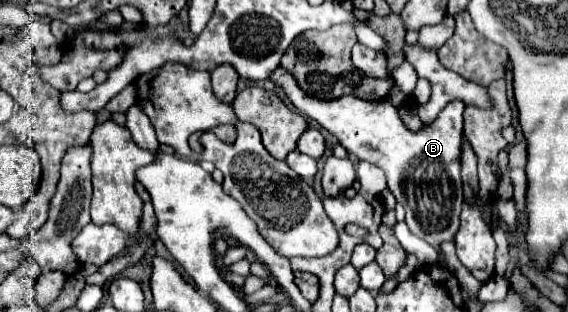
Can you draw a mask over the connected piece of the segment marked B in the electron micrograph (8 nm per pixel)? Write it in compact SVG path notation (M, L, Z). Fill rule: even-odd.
M276 68L272 72L272 80L286 90L292 104L300 112L322 124L330 134L334 134L340 140L340 144L348 150L348 154L358 156L360 160L372 162L382 170L386 170L388 188L394 192L396 200L404 206L406 224L412 234L420 236L436 250L440 250L442 242L454 240L454 234L458 232L460 224L458 216L464 202L462 180L460 180L464 102L458 100L450 102L430 128L422 128L420 132L412 134L388 100L364 102L356 96L342 96L338 100L324 102L318 98L310 98L300 90L296 80L282 68ZM382 120L384 120L384 132L374 132L374 128L368 128L368 124L370 126L380 124Z

